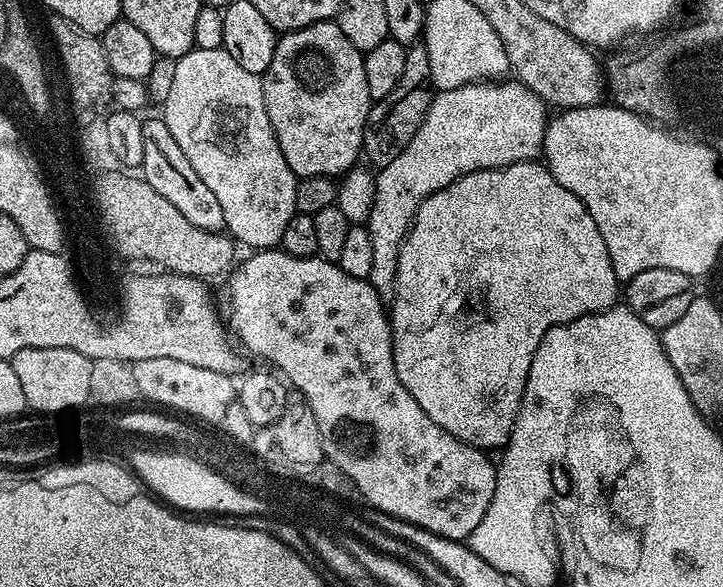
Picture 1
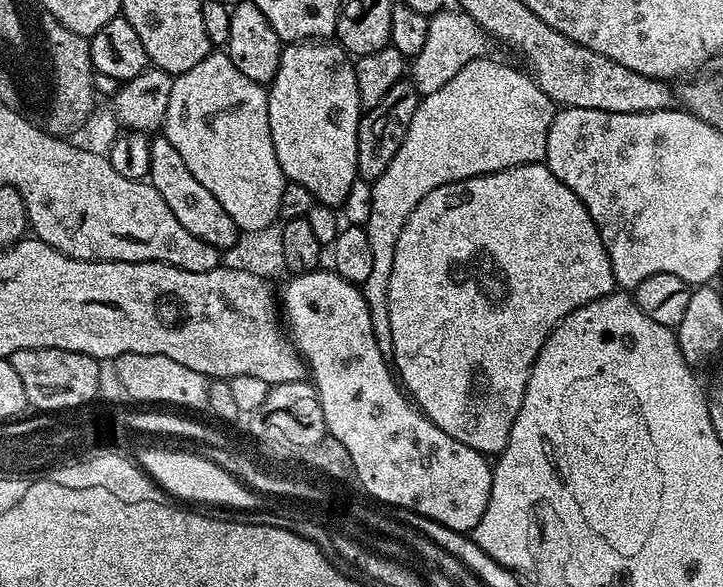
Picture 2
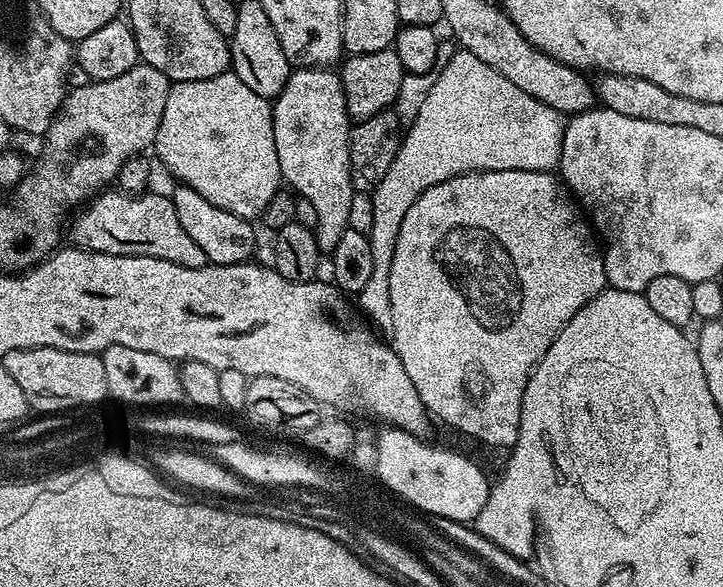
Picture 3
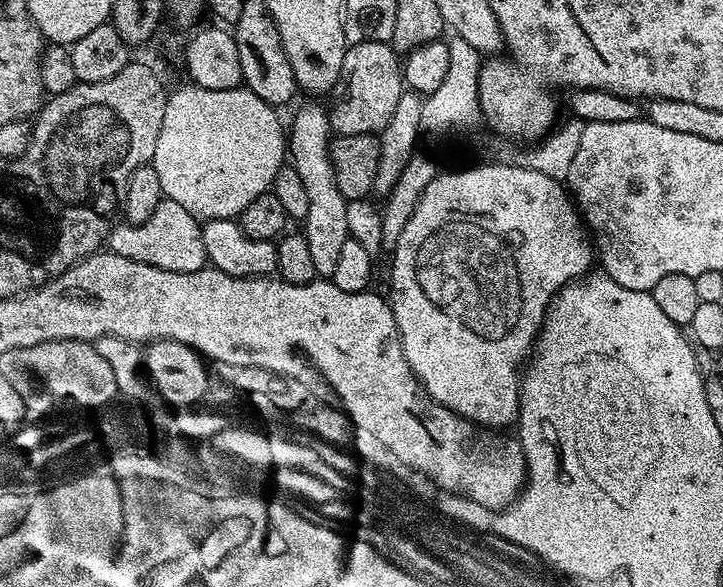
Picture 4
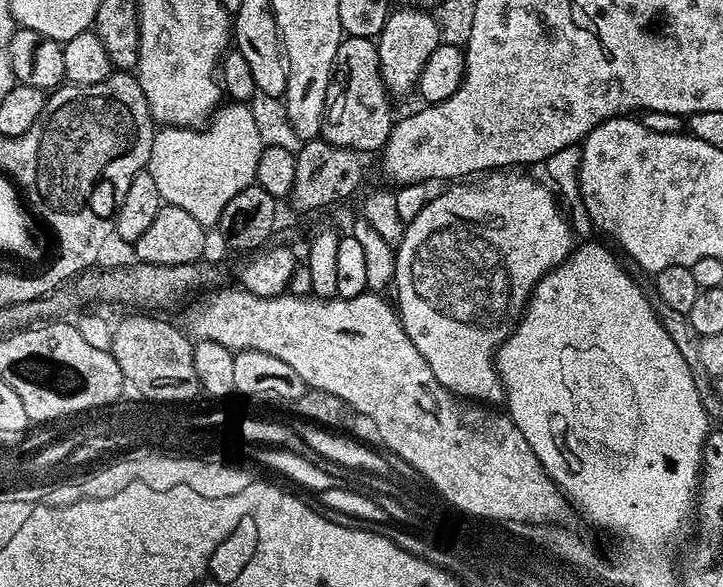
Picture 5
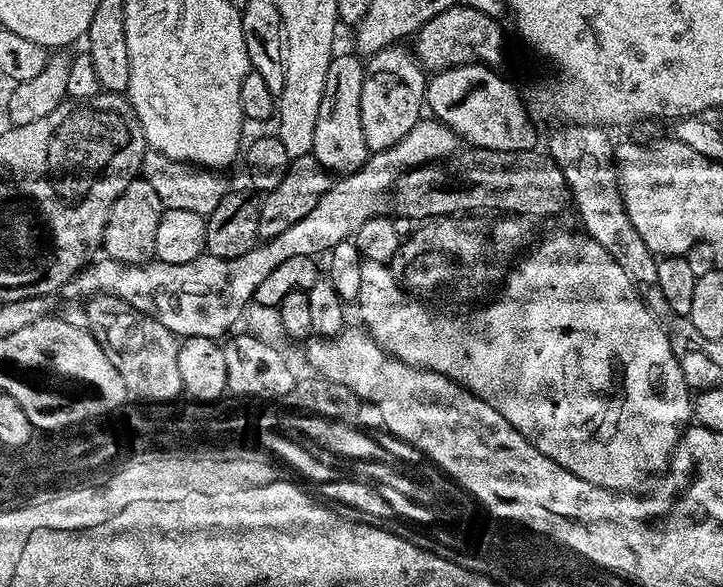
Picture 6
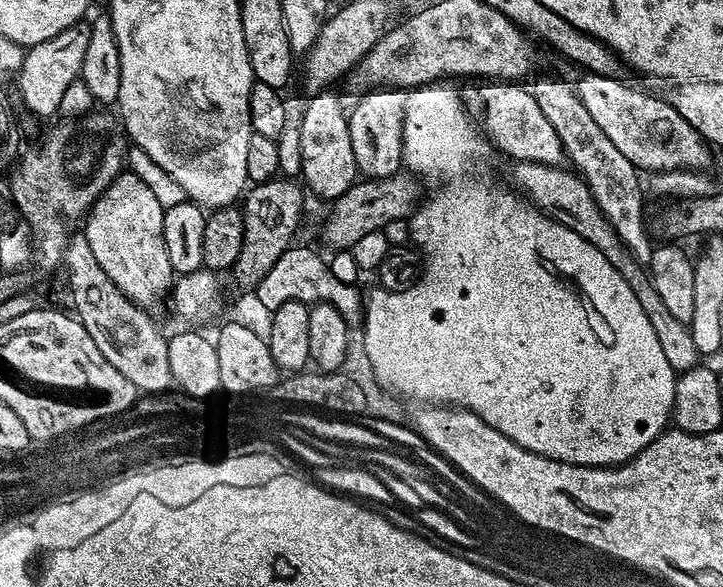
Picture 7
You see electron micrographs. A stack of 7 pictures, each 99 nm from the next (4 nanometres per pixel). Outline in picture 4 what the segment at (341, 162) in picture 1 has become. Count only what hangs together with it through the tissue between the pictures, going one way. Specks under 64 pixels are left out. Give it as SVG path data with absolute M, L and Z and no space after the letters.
M320 102L308 103L312 104L304 104L297 110L296 117L292 120L292 128L290 124L290 131L286 136L286 148L290 153L290 167L298 170L298 178L302 178L302 183L306 186L306 194L310 194L310 210L302 222L302 231L306 242L310 245L310 255L314 261L314 270L317 277L330 278L336 269L342 246L350 239L350 230L346 226L346 206L348 201L344 199L344 195L340 192L332 160L328 157L330 143L329 109L325 105L323 108L320 105L323 103Z

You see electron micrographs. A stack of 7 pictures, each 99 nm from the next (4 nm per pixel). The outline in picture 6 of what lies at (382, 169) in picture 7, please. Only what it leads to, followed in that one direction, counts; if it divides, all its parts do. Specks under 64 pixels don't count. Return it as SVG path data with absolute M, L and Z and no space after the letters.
M403 43L389 44L367 57L362 82L362 134L366 134L366 146L369 153L381 152L394 146L416 123L422 119L425 111L424 89L426 72L420 61L411 51L404 49Z

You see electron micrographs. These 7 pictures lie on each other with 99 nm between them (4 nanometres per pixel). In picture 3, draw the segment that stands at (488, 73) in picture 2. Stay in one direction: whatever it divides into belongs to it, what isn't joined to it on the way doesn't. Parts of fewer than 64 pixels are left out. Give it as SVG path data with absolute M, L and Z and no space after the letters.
M456 50L446 60L443 61L444 69L442 64L435 73L430 94L426 94L426 102L422 102L422 110L418 110L418 118L414 118L407 125L398 154L394 162L390 162L390 170L386 170L382 182L378 182L370 193L374 206L374 222L367 234L374 267L366 286L362 286L358 294L358 300L365 318L369 320L367 323L380 334L390 334L394 330L394 314L390 310L390 262L394 262L394 246L398 230L402 226L402 218L406 218L406 210L410 210L410 206L418 202L421 194L430 190L430 186L438 186L438 182L446 182L450 178L465 176L471 172L552 172L560 167L566 123L564 113L546 106L546 102L538 102L538 98L530 98L526 90L518 90L518 86L514 86L510 78L502 78L498 70L486 66L486 62L482 62L482 58L474 58L474 54Z

